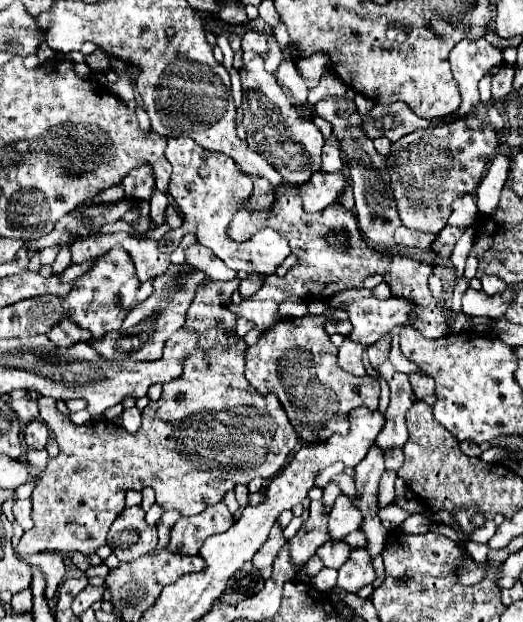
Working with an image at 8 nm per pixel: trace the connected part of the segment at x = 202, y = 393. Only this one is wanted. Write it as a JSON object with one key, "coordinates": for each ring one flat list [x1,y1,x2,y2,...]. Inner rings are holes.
{"coordinates":[[235,277,231,281,215,281,207,279,197,291,195,299,187,311,185,327,203,329,203,343,199,343,199,351,187,359,183,365,183,373,179,379,173,379,163,387,161,399,149,403,143,409,143,423,137,433,127,433,121,425,111,421,89,421,83,425,71,423,57,409,57,401,53,397,39,397,39,413,53,433,59,455,47,463,35,491,33,491,33,529,25,531,19,545,17,555,35,555,41,551,59,551,59,553,75,553,81,551,85,555,93,555,99,547,105,545,105,535,125,507,125,493,129,489,143,491,151,487,157,495,157,505,161,509,175,509,183,517,197,515,205,507,223,501,225,493,231,491,237,483,249,483,255,477,271,479,275,477,287,457,295,451,299,443,299,435,293,423,287,419,281,401,275,395,259,395,255,387,243,375,243,355,247,345,241,337,233,335,235,315,225,307,231,303,231,293,239,287,241,279],[203,351,209,351,209,365,203,359]]}

